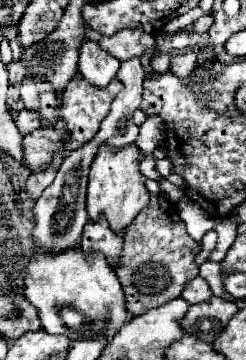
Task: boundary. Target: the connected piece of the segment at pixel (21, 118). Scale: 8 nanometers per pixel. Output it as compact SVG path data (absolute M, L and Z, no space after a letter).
M22 109L22 111L18 113L16 127L18 127L18 131L20 131L22 135L28 135L28 133L32 133L34 129L40 127L40 119L38 119L36 113L32 113L32 111L28 111L28 109Z

